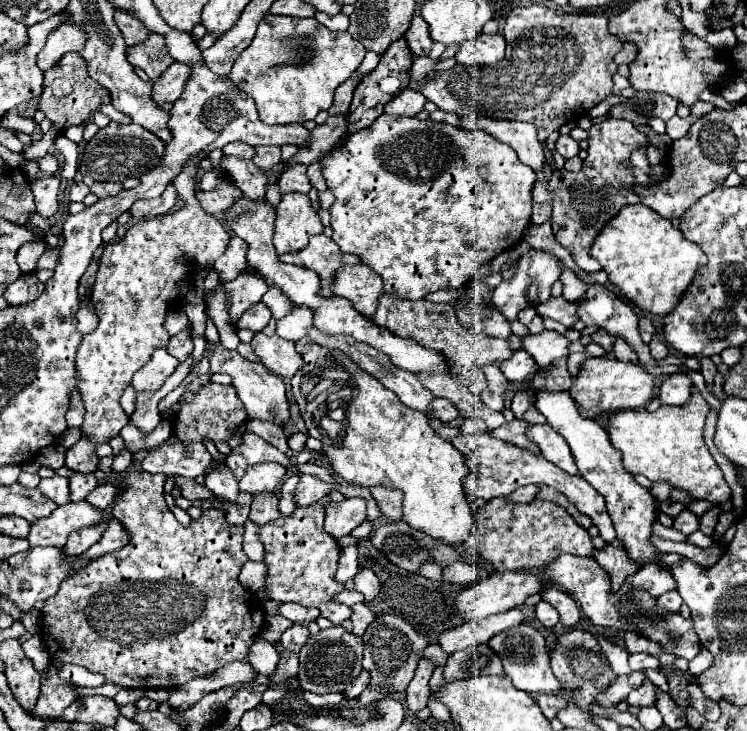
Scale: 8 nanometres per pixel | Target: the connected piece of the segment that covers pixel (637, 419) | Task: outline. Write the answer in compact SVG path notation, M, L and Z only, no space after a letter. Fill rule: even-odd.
M693 389L687 405L681 407L661 405L655 413L649 413L647 409L611 413L607 435L613 447L623 453L623 463L629 473L645 475L649 481L665 481L673 489L687 491L691 499L721 505L731 499L731 489L703 441L707 413L709 405L699 395L699 391Z

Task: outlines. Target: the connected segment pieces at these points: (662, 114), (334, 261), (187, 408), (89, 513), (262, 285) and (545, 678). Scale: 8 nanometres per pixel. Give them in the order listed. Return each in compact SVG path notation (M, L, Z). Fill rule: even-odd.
M637 93L627 103L611 107L609 113L615 119L627 119L631 123L645 125L651 117L669 121L675 115L677 105L679 103L675 101L675 97L669 97L667 93Z
M315 235L311 237L309 245L303 251L297 253L285 253L279 255L283 263L293 263L305 269L313 269L321 277L321 297L329 297L331 283L333 283L333 273L335 269L343 265L357 265L359 257L357 255L347 255L339 249L339 245L325 237L325 235Z
M209 383L191 401L183 403L181 411L177 413L177 417L173 421L173 429L175 429L175 435L183 443L193 443L193 441L201 441L201 437L209 437L223 455L229 455L231 447L225 443L225 439L231 437L231 431L235 427L239 427L247 421L245 417L247 417L247 413L233 387Z
M87 501L67 503L57 507L49 517L35 521L29 531L29 545L53 545L63 547L71 531L91 527L105 519L105 511L93 509Z
M245 273L229 283L223 285L227 301L229 301L229 325L237 331L237 321L241 317L241 313L245 313L245 309L253 307L255 303L261 301L261 297L267 293L269 285L265 283L265 279L253 275L253 273Z
M523 623L513 629L507 629L503 633L497 633L489 647L501 657L505 675L511 677L513 685L525 693L545 693L545 695L557 695L561 691L561 683L555 679L549 667L549 653L545 649L545 637L533 629L531 625Z

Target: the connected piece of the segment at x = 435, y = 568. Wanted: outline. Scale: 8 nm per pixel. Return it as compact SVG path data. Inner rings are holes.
M425 561L425 563L423 563L423 569L419 569L419 573L421 573L423 577L439 579L439 581L441 581L441 567L439 567L437 563L433 563L433 561Z

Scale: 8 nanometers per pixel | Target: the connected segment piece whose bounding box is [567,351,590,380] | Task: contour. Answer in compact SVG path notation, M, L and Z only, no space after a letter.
M587 351L571 353L569 355L567 366L572 380L573 380L573 377L577 375L578 369L581 363L583 362L583 360L587 358L590 358L590 353Z

